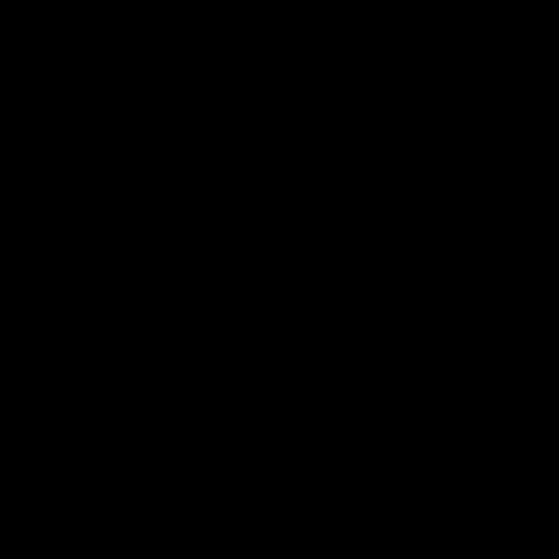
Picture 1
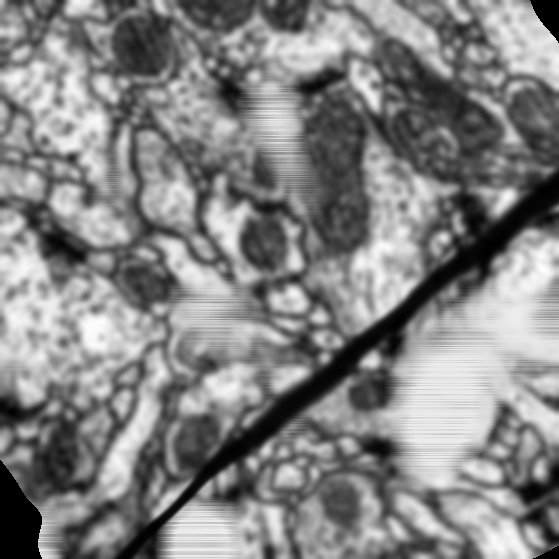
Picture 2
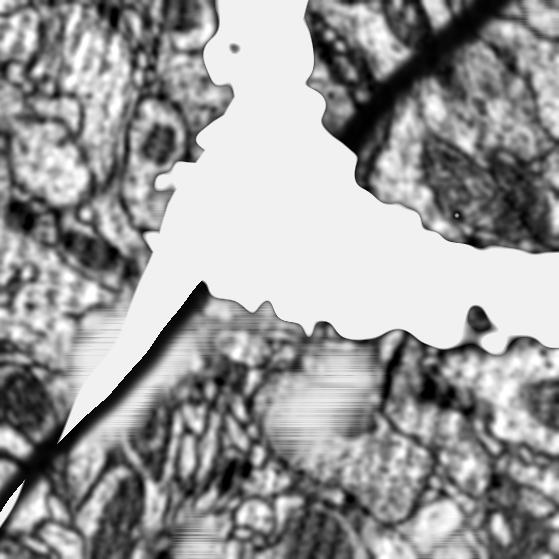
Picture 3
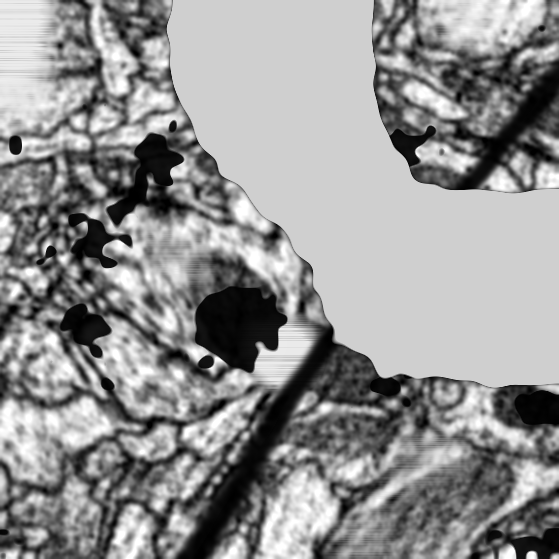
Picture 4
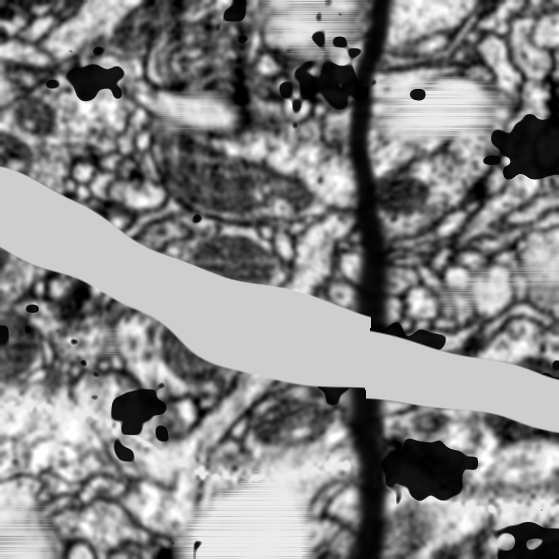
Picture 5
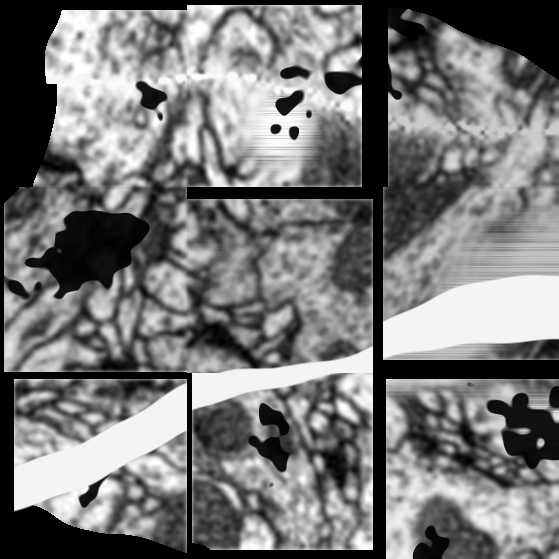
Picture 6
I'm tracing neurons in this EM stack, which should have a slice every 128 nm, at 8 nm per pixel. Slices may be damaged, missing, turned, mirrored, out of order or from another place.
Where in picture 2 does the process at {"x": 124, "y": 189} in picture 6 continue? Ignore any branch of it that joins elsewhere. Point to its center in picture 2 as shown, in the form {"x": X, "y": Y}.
{"x": 120, "y": 405}

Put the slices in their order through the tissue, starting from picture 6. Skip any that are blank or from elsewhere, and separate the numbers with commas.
6, 3, 2, 5, 4

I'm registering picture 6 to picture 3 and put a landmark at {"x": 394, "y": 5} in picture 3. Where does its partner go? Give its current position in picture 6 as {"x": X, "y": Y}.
{"x": 518, "y": 66}

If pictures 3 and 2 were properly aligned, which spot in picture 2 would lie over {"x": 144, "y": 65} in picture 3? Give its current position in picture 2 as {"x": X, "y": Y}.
{"x": 119, "y": 106}

